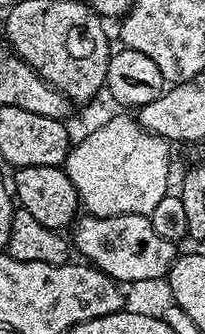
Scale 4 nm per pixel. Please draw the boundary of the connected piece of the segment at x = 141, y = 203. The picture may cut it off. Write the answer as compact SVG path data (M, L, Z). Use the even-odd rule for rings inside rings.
M119 112L116 118L100 124L83 139L76 141L63 161L61 169L69 176L73 188L79 193L82 209L87 214L96 214L98 218L121 216L122 214L151 215L153 208L169 193L167 181L171 178L172 143L161 136L149 133L134 117L126 118Z

